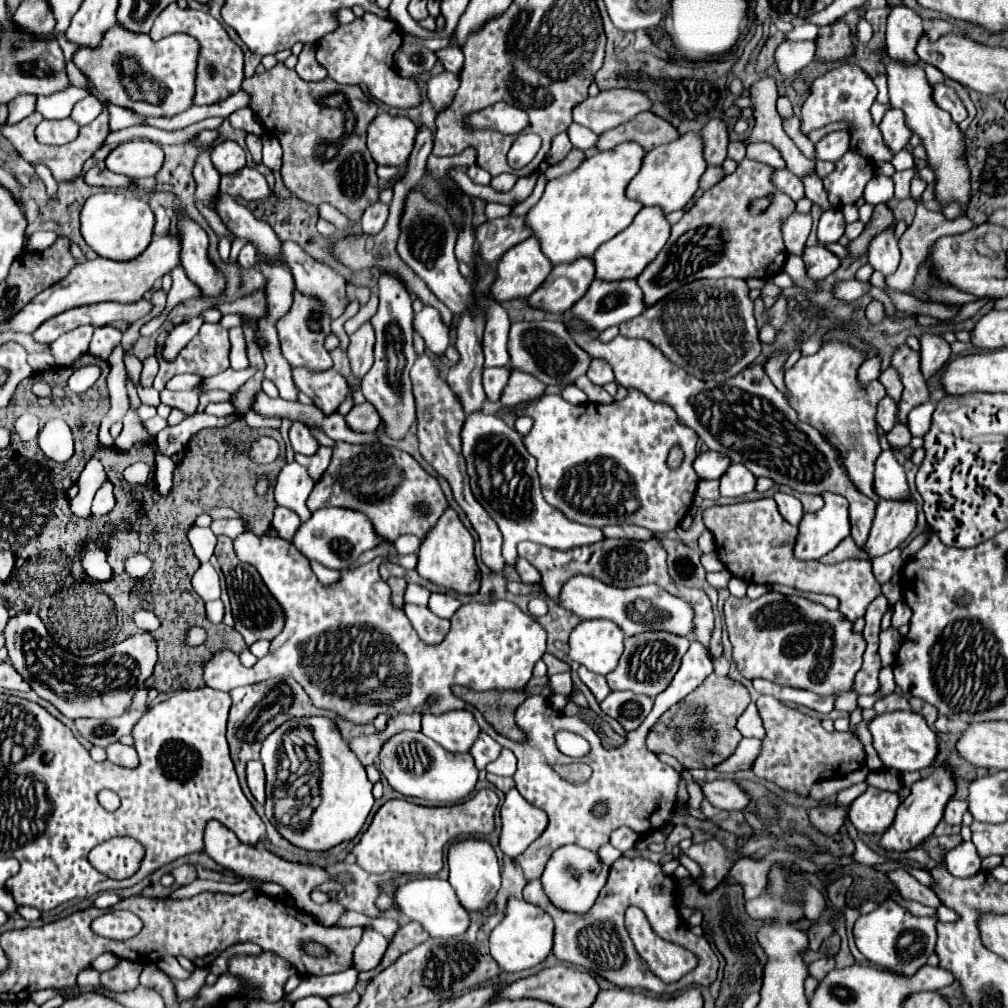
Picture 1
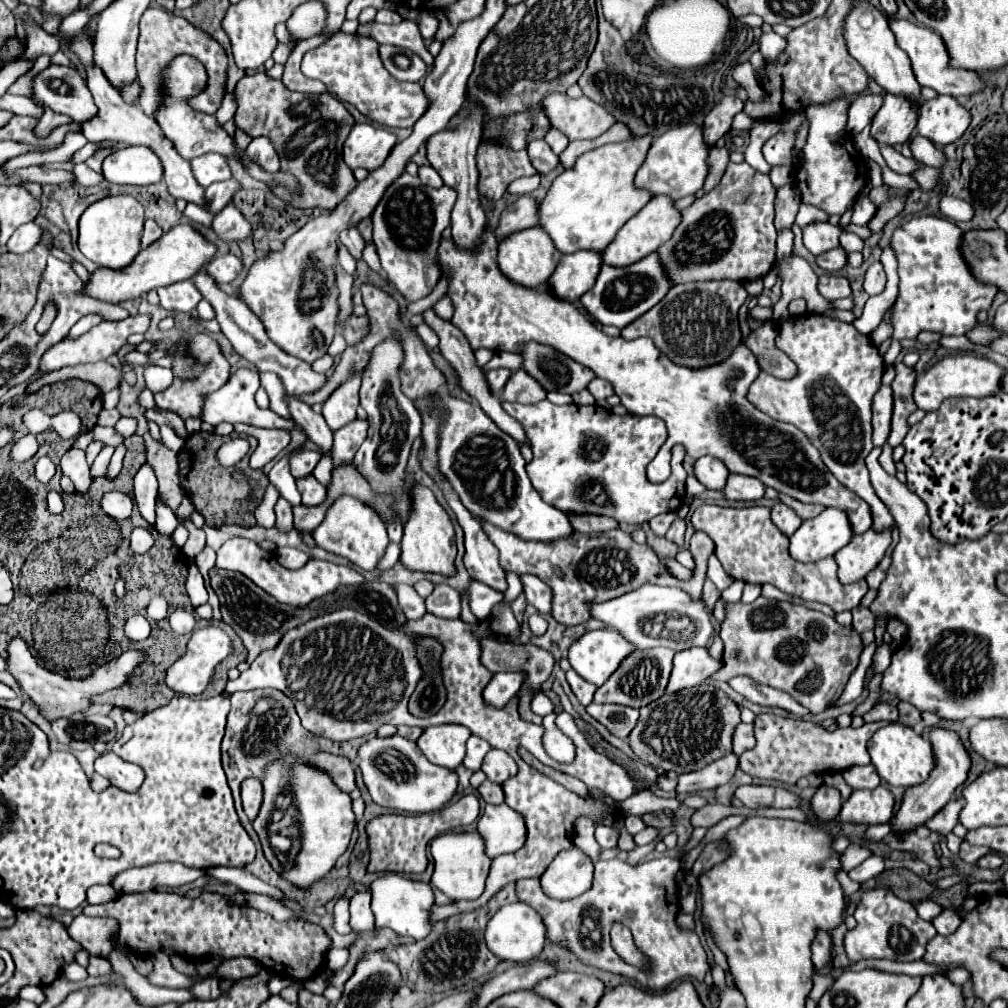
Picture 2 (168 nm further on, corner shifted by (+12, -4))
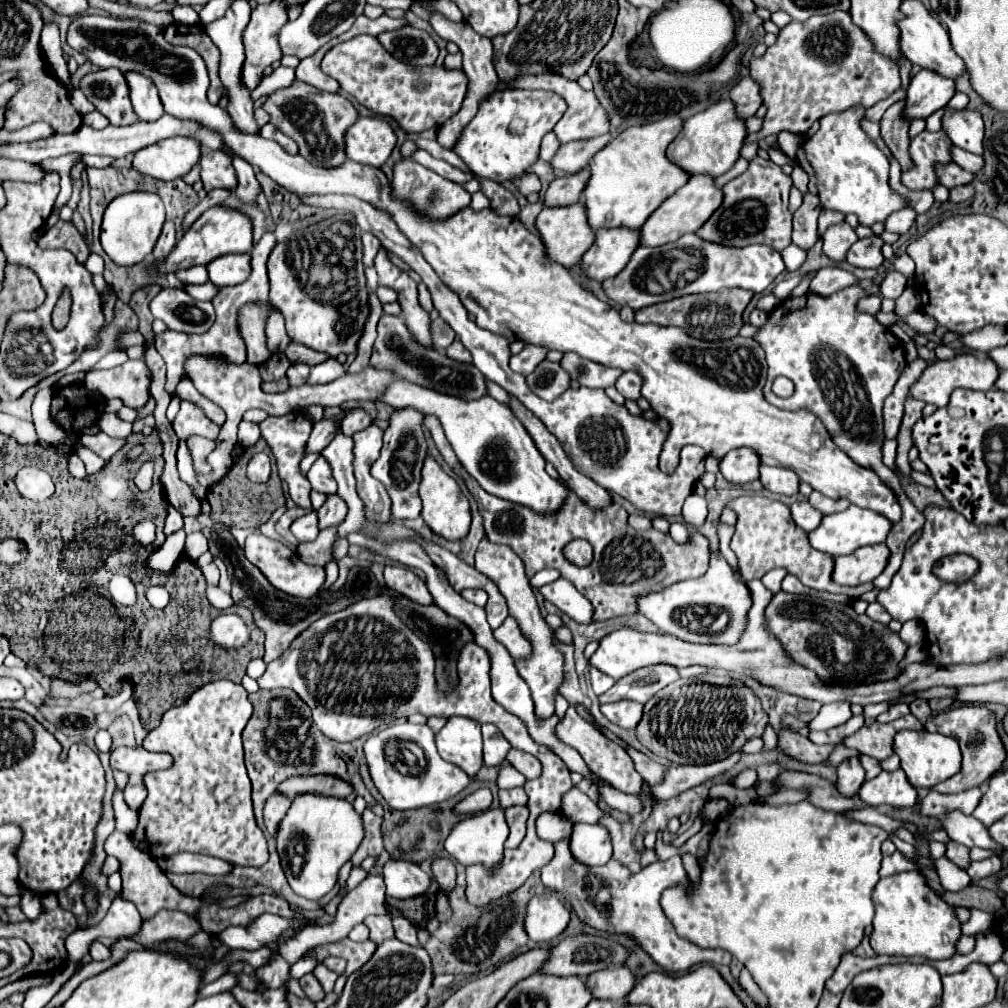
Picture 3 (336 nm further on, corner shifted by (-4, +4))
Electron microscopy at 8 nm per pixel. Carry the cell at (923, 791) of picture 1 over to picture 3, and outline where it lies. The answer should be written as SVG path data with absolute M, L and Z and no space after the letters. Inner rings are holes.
M966 705L966 707L954 707L946 709L934 717L930 717L924 725L928 731L938 731L940 735L948 735L958 739L960 751L962 751L962 771L950 777L948 781L936 785L934 789L938 793L962 793L970 787L980 787L986 779L990 779L1004 763L1006 749L1000 739L998 727L996 727L996 713L980 707L980 705Z

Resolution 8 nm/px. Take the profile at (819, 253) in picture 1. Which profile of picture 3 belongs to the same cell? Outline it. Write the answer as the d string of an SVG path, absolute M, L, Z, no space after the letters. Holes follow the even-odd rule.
M872 235L868 239L858 239L848 251L848 263L862 269L878 269L884 263L882 245L884 241L878 235Z

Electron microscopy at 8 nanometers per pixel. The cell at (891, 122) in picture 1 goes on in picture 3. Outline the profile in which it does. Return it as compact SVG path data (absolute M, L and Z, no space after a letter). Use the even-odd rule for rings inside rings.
M930 69L918 71L908 87L906 97L906 117L928 117L934 111L948 105L952 95L956 93L954 79L940 77L938 73L932 73Z

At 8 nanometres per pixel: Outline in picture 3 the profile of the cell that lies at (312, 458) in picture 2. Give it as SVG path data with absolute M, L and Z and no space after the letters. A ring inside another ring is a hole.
M320 457L312 467L310 471L306 473L308 481L312 483L312 489L318 491L318 493L324 493L324 495L334 495L336 493L336 481L330 473L330 465L324 457Z

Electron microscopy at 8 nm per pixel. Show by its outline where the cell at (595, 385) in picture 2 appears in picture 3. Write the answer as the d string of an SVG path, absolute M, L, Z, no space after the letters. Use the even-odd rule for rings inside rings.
M634 371L622 373L622 375L618 377L618 381L616 381L616 389L618 389L626 399L638 401L638 399L640 399L640 389L642 389L640 375L634 373Z

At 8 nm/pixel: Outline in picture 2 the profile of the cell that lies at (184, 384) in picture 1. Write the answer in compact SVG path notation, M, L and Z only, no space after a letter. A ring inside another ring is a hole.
M248 369L236 371L222 389L218 389L216 393L210 393L208 397L202 397L202 401L204 401L202 421L210 423L210 425L216 425L220 421L228 421L228 423L246 423L246 425L256 425L256 427L268 427L268 429L288 429L288 431L298 429L298 425L292 419L280 417L272 409L260 409L256 405L254 393L258 391L258 387L260 387L258 371L248 371Z

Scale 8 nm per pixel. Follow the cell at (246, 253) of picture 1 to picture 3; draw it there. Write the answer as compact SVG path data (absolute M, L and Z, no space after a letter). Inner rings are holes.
M224 255L206 265L210 283L218 287L238 285L250 275L250 255Z

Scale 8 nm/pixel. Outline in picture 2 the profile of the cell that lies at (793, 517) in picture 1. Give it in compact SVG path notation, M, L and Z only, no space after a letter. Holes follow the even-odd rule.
M774 503L772 505L772 521L776 523L776 527L784 533L784 535L792 535L798 527L800 527L800 523L802 523L802 519L788 507L788 505L784 505L784 503Z

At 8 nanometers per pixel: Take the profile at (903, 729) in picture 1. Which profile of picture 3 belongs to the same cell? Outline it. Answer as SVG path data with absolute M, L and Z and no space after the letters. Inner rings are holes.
M926 729L920 731L900 731L894 737L894 751L902 761L902 769L908 781L916 789L932 789L934 785L946 781L948 777L960 771L960 747L958 741L940 733L928 733Z

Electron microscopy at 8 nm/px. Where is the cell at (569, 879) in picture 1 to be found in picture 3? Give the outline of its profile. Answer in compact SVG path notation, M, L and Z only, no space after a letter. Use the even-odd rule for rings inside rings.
M576 823L572 829L570 849L574 857L584 865L606 865L606 861L612 857L612 839L608 829L600 823Z

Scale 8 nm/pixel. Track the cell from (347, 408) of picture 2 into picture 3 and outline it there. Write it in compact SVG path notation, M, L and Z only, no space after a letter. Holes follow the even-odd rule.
M362 407L352 409L352 413L348 413L346 419L342 421L342 433L348 435L348 437L352 437L354 433L366 429L370 423L372 423L372 421L370 421L370 415L368 415Z

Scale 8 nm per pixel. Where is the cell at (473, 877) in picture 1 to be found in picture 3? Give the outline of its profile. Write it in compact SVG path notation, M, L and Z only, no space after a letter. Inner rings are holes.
M496 807L496 809L488 809L488 811L482 811L478 815L458 821L452 827L444 847L456 861L460 861L466 867L474 865L474 863L484 863L486 867L494 867L502 861L506 837L508 837L508 825L504 821L504 811L500 807Z

